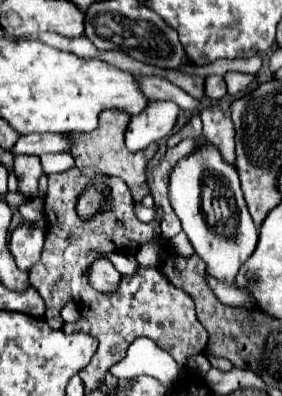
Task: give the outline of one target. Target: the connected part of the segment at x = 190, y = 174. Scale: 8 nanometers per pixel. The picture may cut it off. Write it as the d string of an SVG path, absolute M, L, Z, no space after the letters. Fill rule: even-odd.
M204 143L206 147L202 147L200 151L184 157L182 161L178 161L178 165L172 169L170 173L170 203L178 215L178 219L182 221L182 229L188 235L194 251L198 257L202 257L202 261L206 263L206 275L234 287L236 283L236 275L242 267L242 263L252 255L252 251L256 249L256 241L258 241L258 231L250 219L250 213L246 209L244 197L242 197L242 189L240 189L240 179L234 167L226 165L216 149L216 145L212 143ZM206 177L218 177L224 181L224 185L234 193L236 199L236 207L238 207L238 229L234 233L234 237L226 239L224 235L216 235L204 219L202 213L202 201L200 201L200 193L204 187L204 179Z

